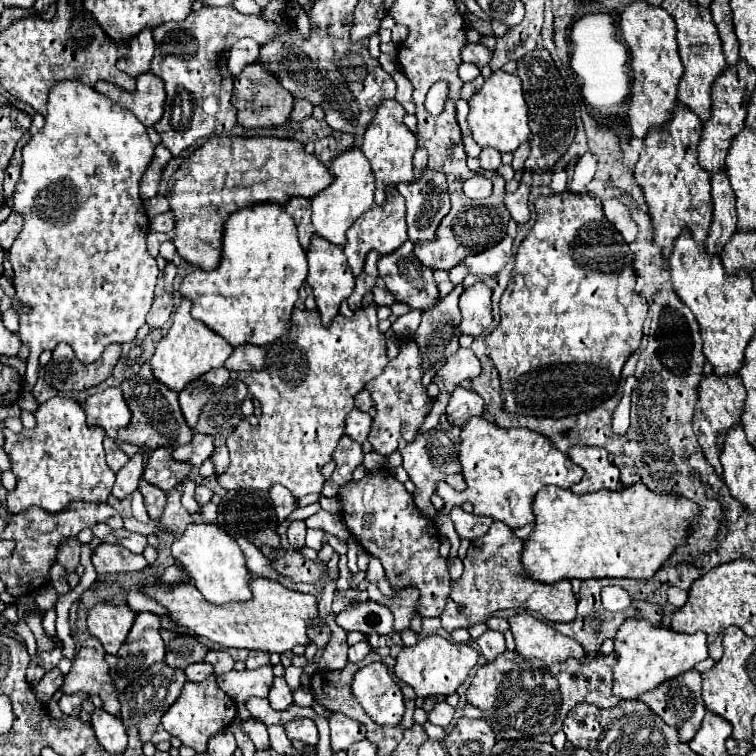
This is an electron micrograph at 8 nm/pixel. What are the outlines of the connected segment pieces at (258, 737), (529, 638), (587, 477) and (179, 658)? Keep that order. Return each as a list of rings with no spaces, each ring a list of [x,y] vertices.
[[[240,721],[242,729],[250,735],[252,743],[256,745],[256,749],[270,749],[270,739],[268,739],[268,731],[266,725],[260,721]]]
[[[528,613],[514,615],[508,623],[516,641],[516,651],[522,657],[536,657],[544,663],[562,663],[586,657],[586,651],[578,641],[558,633],[552,625]]]
[[[572,447],[568,451],[568,457],[584,469],[582,481],[578,485],[570,487],[572,493],[584,495],[584,493],[600,491],[600,489],[610,489],[610,491],[618,489],[620,471],[608,459],[606,449],[600,449],[600,447]]]
[[[162,631],[162,637],[166,643],[166,663],[170,667],[186,669],[192,663],[204,661],[208,647],[202,645],[198,639],[188,635],[178,635],[174,631]]]

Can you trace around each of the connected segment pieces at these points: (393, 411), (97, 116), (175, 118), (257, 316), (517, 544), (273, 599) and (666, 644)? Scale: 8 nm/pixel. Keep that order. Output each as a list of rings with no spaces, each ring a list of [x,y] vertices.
[[[414,339],[402,341],[400,353],[396,359],[392,359],[380,377],[370,381],[366,389],[372,393],[374,407],[378,409],[376,417],[372,419],[372,431],[368,435],[368,441],[372,443],[374,451],[380,455],[390,455],[398,447],[398,437],[404,441],[414,441],[418,435],[420,425],[426,419],[428,413],[428,393],[422,387],[422,369],[420,369],[420,353]]]
[[[60,81],[58,85],[54,85],[54,89],[50,91],[48,97],[48,115],[46,115],[46,123],[42,127],[40,133],[36,133],[22,149],[22,175],[20,175],[20,183],[16,183],[14,195],[12,195],[12,209],[24,219],[24,227],[22,233],[18,235],[18,239],[14,241],[12,249],[8,251],[8,259],[14,267],[14,289],[16,289],[16,299],[24,301],[30,305],[30,311],[24,313],[18,305],[18,301],[14,301],[14,309],[20,315],[20,331],[18,337],[24,345],[30,347],[30,357],[28,357],[28,367],[26,367],[26,375],[24,375],[24,389],[32,391],[34,383],[38,381],[38,357],[42,351],[54,351],[58,343],[68,343],[78,361],[84,365],[90,365],[92,361],[100,359],[102,351],[110,345],[110,343],[120,343],[120,345],[128,345],[136,339],[138,329],[144,325],[146,313],[152,305],[154,299],[154,287],[156,287],[156,277],[158,277],[158,265],[156,259],[148,253],[146,249],[146,235],[150,231],[150,221],[146,215],[146,207],[140,199],[140,179],[144,175],[144,171],[150,167],[150,161],[154,157],[154,149],[156,145],[150,141],[146,127],[132,115],[126,113],[124,109],[118,109],[118,105],[114,105],[108,97],[102,97],[98,91],[94,91],[92,87],[82,85],[80,81]]]
[[[202,7],[182,23],[158,25],[158,29],[152,29],[156,41],[152,73],[160,77],[166,87],[166,111],[154,129],[174,157],[202,137],[236,127],[236,113],[230,103],[234,83],[228,71],[228,53],[232,45],[242,37],[252,37],[258,45],[264,45],[274,35],[282,33],[286,33],[284,27],[254,15],[240,15],[234,7]]]
[[[254,205],[228,217],[220,265],[214,271],[192,271],[186,275],[180,283],[180,295],[192,301],[192,317],[224,337],[232,347],[240,347],[244,343],[270,345],[290,331],[292,309],[306,273],[306,253],[298,245],[298,233],[294,233],[294,221],[290,221],[288,213],[280,205]]]
[[[494,521],[484,537],[478,537],[472,541],[468,555],[464,557],[464,573],[460,579],[454,581],[446,609],[440,615],[442,627],[446,631],[454,631],[460,627],[468,629],[476,623],[488,621],[492,613],[500,609],[510,609],[510,607],[536,611],[552,623],[574,621],[576,599],[574,599],[570,581],[562,579],[554,585],[546,585],[546,583],[538,583],[534,579],[524,577],[522,565],[520,565],[522,545],[524,543],[512,535],[512,529],[502,525],[500,521]]]
[[[150,577],[142,587],[140,587],[146,595],[154,597],[158,603],[162,603],[168,611],[170,611],[170,619],[186,629],[190,629],[192,633],[196,633],[200,639],[208,639],[220,647],[236,647],[236,649],[256,649],[256,651],[266,651],[266,653],[284,653],[284,651],[292,651],[294,645],[310,645],[312,639],[308,637],[308,625],[314,627],[314,631],[320,631],[316,617],[318,617],[318,601],[314,595],[306,595],[294,589],[288,589],[276,581],[258,577],[250,581],[250,589],[254,593],[254,597],[250,601],[244,603],[226,603],[226,605],[212,605],[210,601],[206,601],[202,597],[202,593],[198,593],[198,589],[188,583],[188,585],[178,585],[174,589],[164,589],[160,585],[158,577]]]
[[[628,619],[614,639],[614,653],[618,655],[614,667],[614,695],[620,699],[638,699],[642,693],[656,689],[664,681],[694,669],[696,663],[708,657],[708,645],[702,631],[682,635],[672,629],[654,627],[642,619]]]

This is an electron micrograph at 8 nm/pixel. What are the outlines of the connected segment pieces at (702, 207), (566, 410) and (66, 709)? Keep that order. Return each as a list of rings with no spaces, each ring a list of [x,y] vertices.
[[[678,103],[670,123],[664,129],[650,131],[644,139],[634,179],[644,193],[654,227],[652,241],[656,245],[674,245],[678,235],[686,229],[696,243],[702,243],[708,237],[714,205],[710,195],[710,177],[698,165],[700,133],[702,121]]]
[[[556,193],[556,195],[548,195],[548,197],[538,197],[538,201],[534,203],[536,207],[536,225],[532,227],[532,231],[528,233],[528,237],[522,241],[522,245],[518,247],[516,253],[516,265],[514,265],[514,273],[512,279],[502,295],[500,301],[500,323],[498,327],[486,335],[486,345],[490,347],[490,359],[494,361],[494,367],[500,373],[500,383],[502,383],[502,397],[504,397],[504,409],[508,413],[518,413],[518,415],[534,415],[534,417],[554,417],[554,419],[562,419],[568,415],[578,415],[584,411],[590,411],[594,407],[598,407],[600,403],[604,403],[606,399],[610,399],[618,385],[620,385],[620,371],[626,363],[626,359],[632,355],[632,351],[638,349],[640,339],[642,339],[642,323],[646,319],[646,299],[640,297],[634,291],[636,285],[636,273],[632,267],[632,253],[628,243],[622,239],[622,235],[612,227],[610,221],[606,221],[604,213],[602,213],[602,205],[590,197],[588,193]]]
[[[72,693],[72,695],[62,695],[60,697],[60,709],[66,715],[78,715],[82,711],[82,701],[88,699],[84,693]]]

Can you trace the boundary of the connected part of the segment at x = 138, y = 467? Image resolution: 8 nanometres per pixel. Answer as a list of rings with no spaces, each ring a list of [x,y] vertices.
[[[136,453],[126,467],[122,467],[118,473],[116,473],[116,483],[114,483],[114,489],[112,489],[112,495],[116,499],[124,499],[128,497],[130,493],[134,493],[138,489],[138,481],[142,477],[142,455]]]

